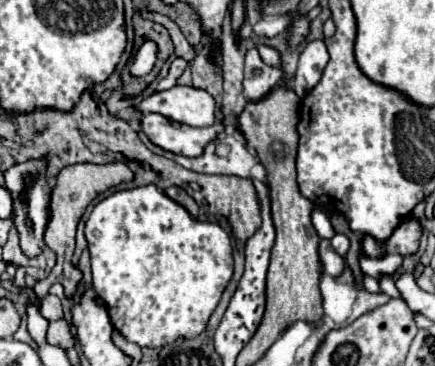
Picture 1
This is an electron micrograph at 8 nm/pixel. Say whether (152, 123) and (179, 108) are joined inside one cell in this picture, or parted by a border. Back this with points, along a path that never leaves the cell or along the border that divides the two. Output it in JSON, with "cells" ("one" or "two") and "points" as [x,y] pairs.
{"cells":"two","points":[[143,113],[162,114],[162,116],[170,118],[170,120],[173,120],[174,122],[179,122],[188,126],[208,127],[216,123],[217,110]]}

